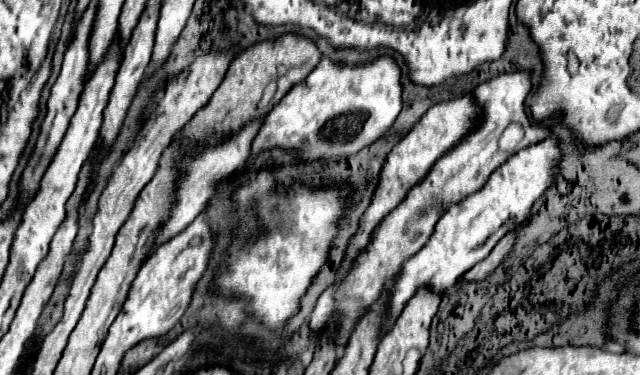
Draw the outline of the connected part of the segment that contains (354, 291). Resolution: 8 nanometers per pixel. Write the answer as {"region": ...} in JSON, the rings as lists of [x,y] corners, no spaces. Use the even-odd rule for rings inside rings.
{"region":[[[520,70],[520,72],[512,72],[512,74],[500,74],[492,80],[476,86],[474,96],[476,96],[478,104],[484,108],[482,124],[472,134],[468,134],[454,150],[450,150],[446,156],[442,156],[432,166],[428,176],[408,192],[406,200],[378,224],[378,228],[372,234],[372,240],[368,244],[368,248],[354,260],[356,264],[352,264],[348,274],[344,274],[338,284],[326,288],[320,294],[320,298],[316,302],[316,308],[312,312],[312,320],[310,320],[312,340],[316,340],[316,334],[328,324],[328,318],[334,312],[342,312],[342,324],[344,326],[334,332],[334,342],[338,344],[338,352],[342,352],[356,320],[362,316],[362,312],[368,306],[372,306],[374,300],[378,300],[382,288],[392,280],[392,276],[396,276],[400,272],[400,266],[428,242],[440,214],[450,204],[460,202],[464,196],[480,190],[486,184],[488,176],[500,164],[504,164],[504,160],[508,160],[510,156],[514,156],[522,148],[528,148],[530,144],[536,144],[536,142],[544,140],[550,134],[548,126],[544,126],[542,122],[532,120],[532,124],[530,124],[530,120],[528,120],[524,102],[526,102],[526,96],[530,94],[530,90],[532,90],[532,80],[530,80],[528,70]],[[512,122],[518,122],[518,124],[524,126],[524,138],[516,144],[516,148],[512,152],[500,150],[498,138],[502,136],[504,128]]]}

